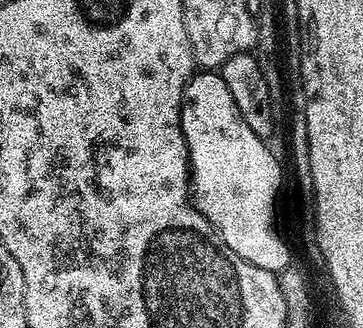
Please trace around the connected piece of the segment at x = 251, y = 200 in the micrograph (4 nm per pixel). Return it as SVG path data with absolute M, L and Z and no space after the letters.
M216 71L197 72L188 81L180 112L182 135L188 144L190 166L190 200L196 210L216 229L216 234L246 263L262 267L277 275L283 274L293 264L292 253L276 230L276 192L280 189L280 161L272 154L269 142L250 131L250 123L242 119L230 87Z

